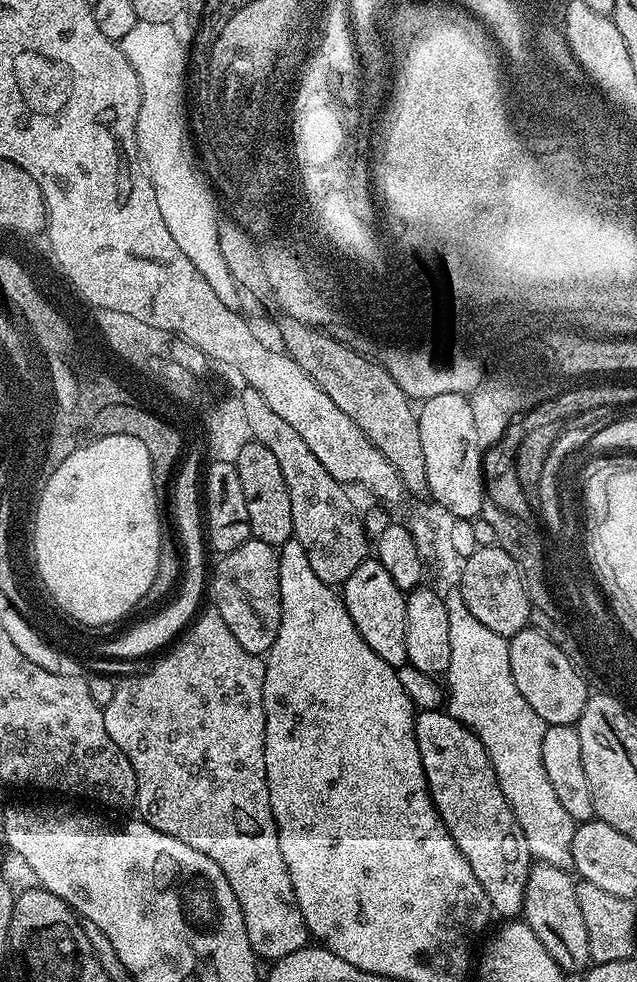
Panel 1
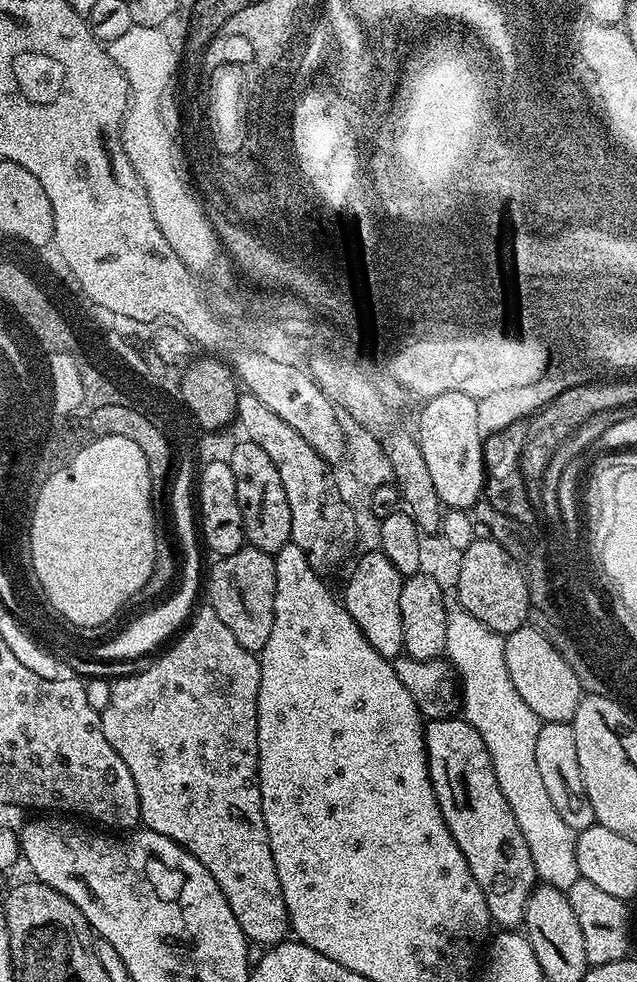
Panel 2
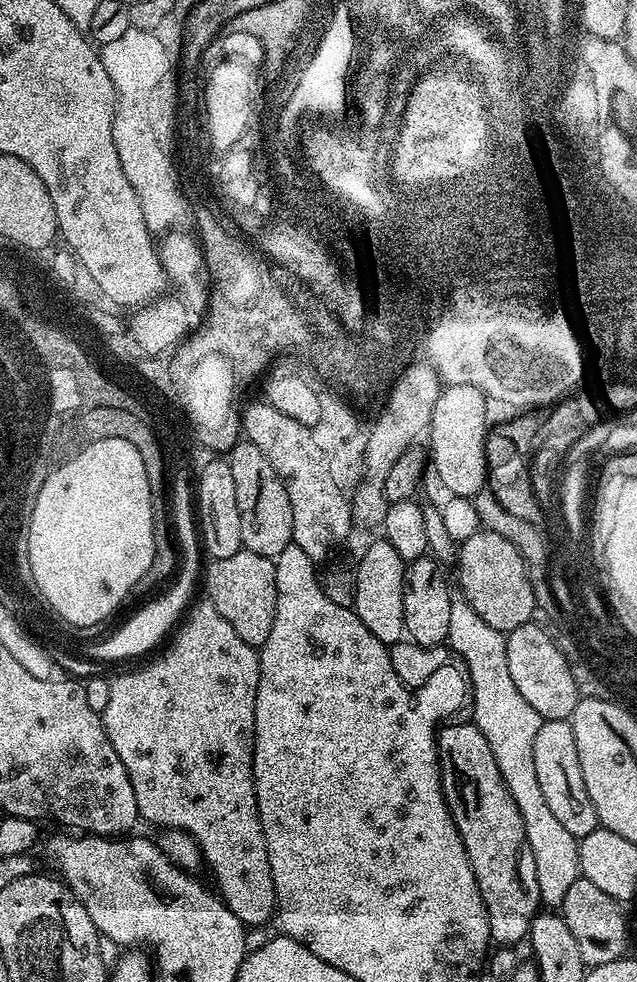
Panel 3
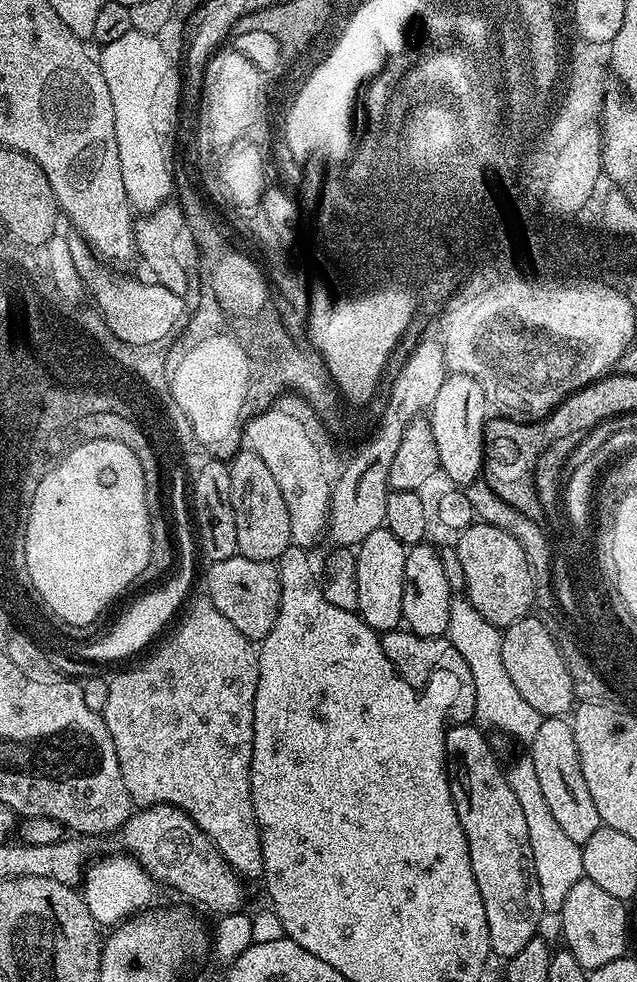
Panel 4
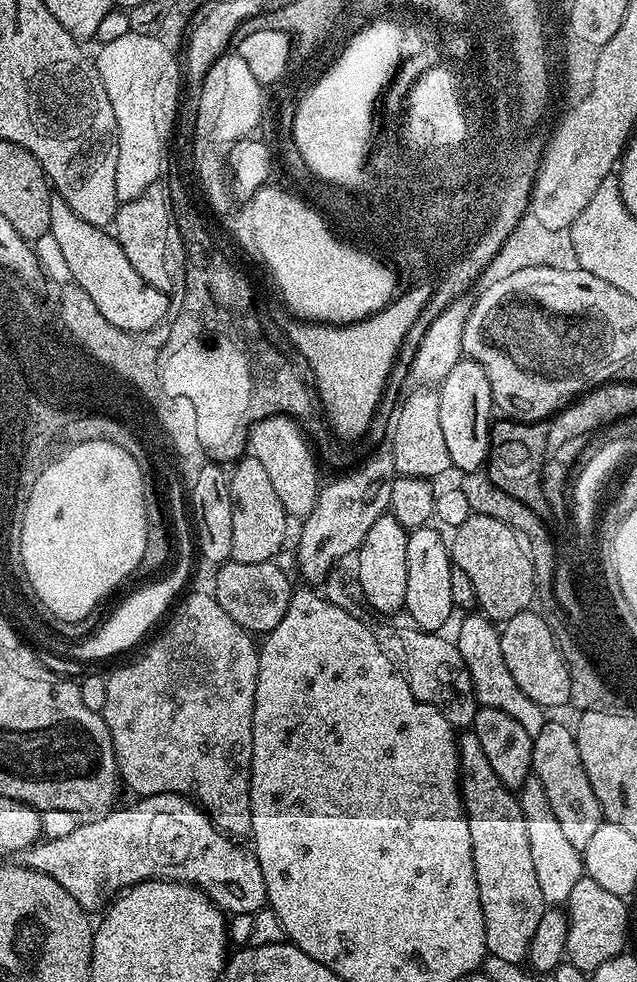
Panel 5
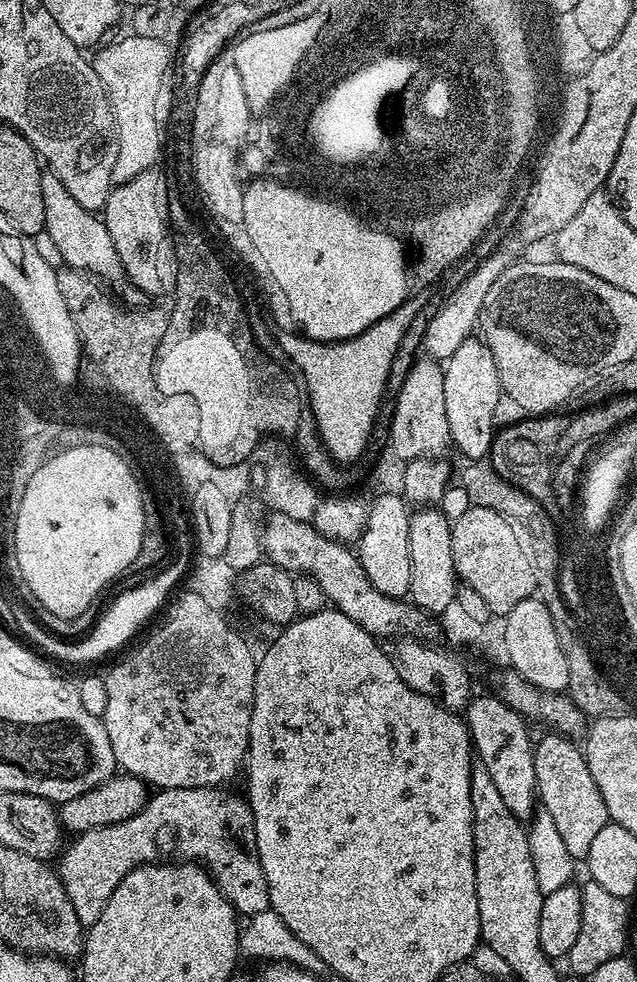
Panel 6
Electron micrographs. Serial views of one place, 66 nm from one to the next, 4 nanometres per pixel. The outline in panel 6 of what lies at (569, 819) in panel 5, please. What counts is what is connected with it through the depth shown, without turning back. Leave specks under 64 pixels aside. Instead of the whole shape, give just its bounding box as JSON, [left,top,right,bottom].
[532,734,610,858]

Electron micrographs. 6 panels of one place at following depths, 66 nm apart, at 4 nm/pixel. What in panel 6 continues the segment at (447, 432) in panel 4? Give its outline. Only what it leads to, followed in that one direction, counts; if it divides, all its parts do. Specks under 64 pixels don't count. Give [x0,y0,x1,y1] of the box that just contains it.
[443,338,502,461]

